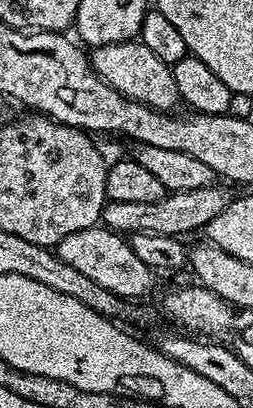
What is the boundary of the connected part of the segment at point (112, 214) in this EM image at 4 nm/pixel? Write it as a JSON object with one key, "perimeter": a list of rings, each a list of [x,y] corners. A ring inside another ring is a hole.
{"perimeter":[[[222,184],[197,187],[197,191],[184,193],[168,192],[157,203],[117,203],[108,201],[103,207],[102,224],[120,235],[133,233],[152,233],[153,235],[169,235],[182,238],[183,233],[191,233],[194,229],[206,230],[214,217],[221,215],[225,207],[233,200],[233,193],[222,189]]]}

